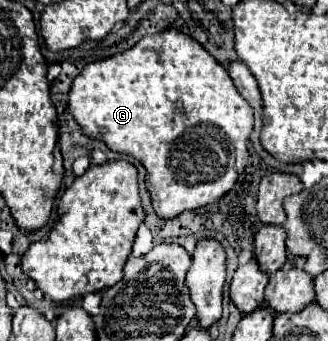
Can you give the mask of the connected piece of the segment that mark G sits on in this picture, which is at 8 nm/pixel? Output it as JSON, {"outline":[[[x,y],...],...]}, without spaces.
{"outline":[[[174,28],[164,30],[160,34],[146,36],[134,48],[130,48],[126,52],[120,52],[116,56],[110,56],[110,58],[104,58],[104,60],[98,60],[98,62],[88,64],[74,78],[74,84],[72,84],[72,90],[70,90],[70,96],[68,96],[68,110],[74,116],[74,120],[78,122],[80,130],[88,138],[94,138],[94,140],[104,142],[112,152],[128,154],[128,156],[136,158],[146,168],[146,176],[144,176],[146,190],[150,194],[152,208],[154,208],[154,212],[160,218],[174,218],[174,216],[178,216],[178,214],[182,214],[186,210],[196,210],[196,208],[202,208],[206,204],[218,202],[226,192],[230,192],[234,188],[234,184],[238,182],[238,176],[244,172],[244,166],[248,162],[248,134],[254,128],[254,112],[252,112],[252,108],[236,92],[236,86],[232,84],[232,78],[228,76],[228,70],[222,64],[218,64],[194,38],[182,34],[182,32],[174,30]]]}

